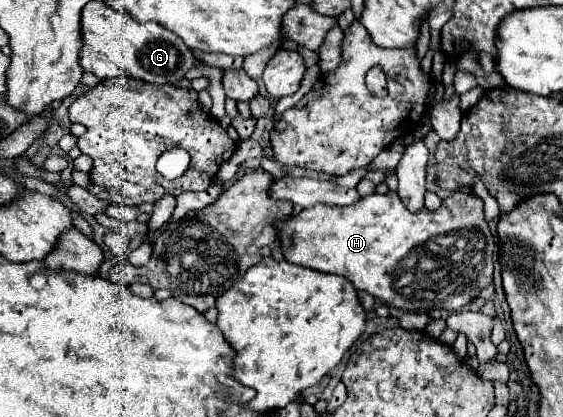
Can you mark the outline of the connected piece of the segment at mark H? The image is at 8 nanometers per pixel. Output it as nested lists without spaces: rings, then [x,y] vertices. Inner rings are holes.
[[[389,191],[385,195],[373,193],[345,207],[315,205],[311,209],[303,209],[299,215],[279,223],[277,229],[289,263],[347,277],[355,289],[367,291],[387,305],[409,313],[427,313],[431,309],[461,311],[461,307],[469,305],[493,283],[495,241],[483,215],[483,199],[471,191],[455,191],[451,197],[443,199],[437,211],[423,207],[415,213],[407,211],[397,191]]]

